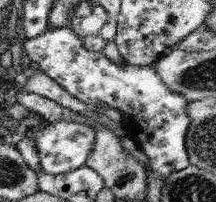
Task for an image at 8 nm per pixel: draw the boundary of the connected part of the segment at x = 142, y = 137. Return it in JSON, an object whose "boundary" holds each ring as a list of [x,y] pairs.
{"boundary":[[[67,24],[61,27],[48,28],[35,38],[25,39],[21,44],[29,62],[35,62],[39,69],[53,82],[56,82],[73,98],[83,102],[88,108],[93,109],[95,104],[105,104],[106,108],[113,108],[120,112],[121,126],[128,140],[131,140],[147,159],[148,173],[157,174],[162,181],[172,172],[180,171],[189,165],[187,152],[185,152],[185,132],[189,126],[189,118],[185,114],[187,101],[179,94],[171,92],[161,78],[157,76],[153,64],[149,66],[135,66],[126,63],[126,67],[115,66],[109,59],[100,53],[86,50],[81,45],[82,41]]]}

